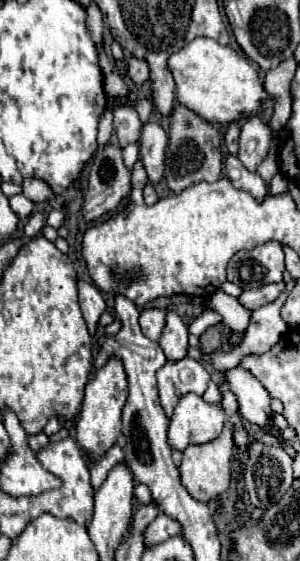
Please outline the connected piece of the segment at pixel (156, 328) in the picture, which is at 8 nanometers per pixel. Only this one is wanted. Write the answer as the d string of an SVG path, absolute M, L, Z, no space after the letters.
M144 309L140 313L140 327L142 327L142 333L152 339L152 341L158 341L160 335L162 335L162 329L164 329L164 321L166 319L166 311L164 309Z

